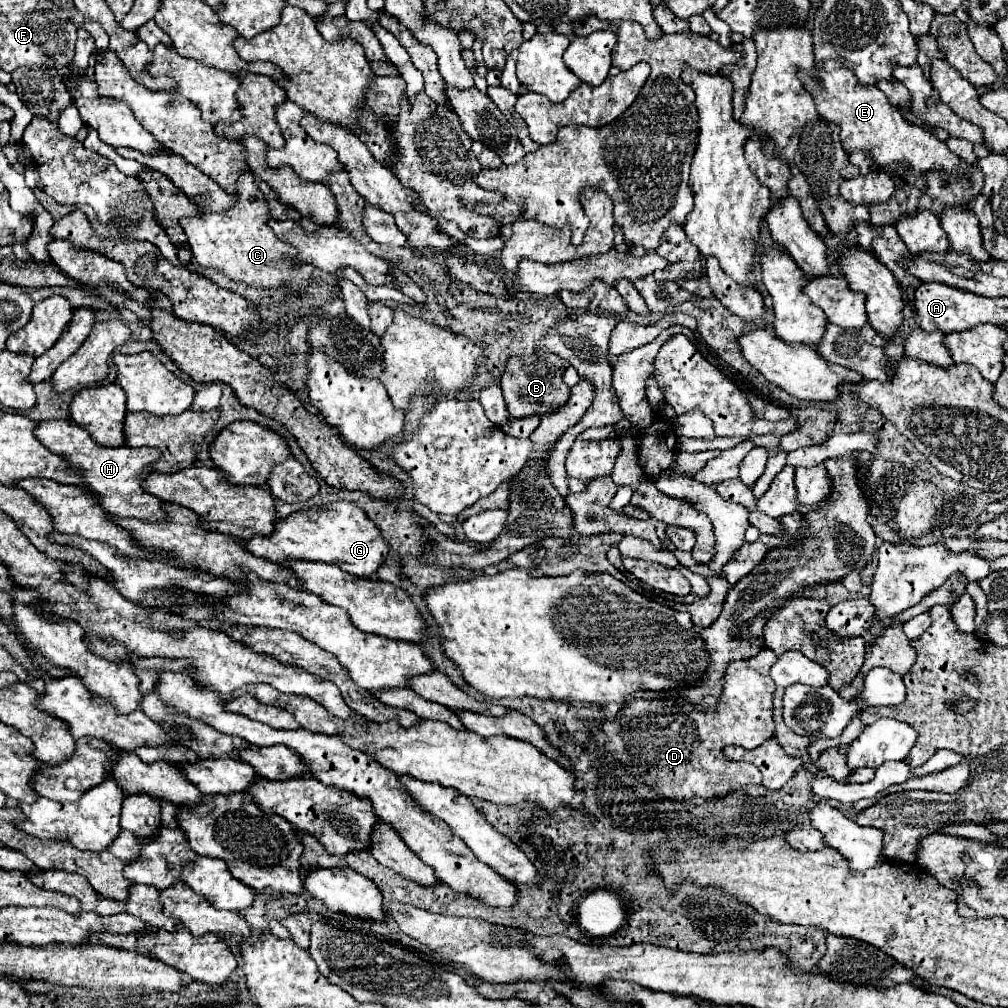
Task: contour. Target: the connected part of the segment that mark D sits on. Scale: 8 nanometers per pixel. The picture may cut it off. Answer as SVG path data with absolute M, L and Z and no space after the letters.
M762 649L758 655L746 661L728 663L726 687L724 687L724 693L720 695L720 705L716 709L698 711L698 709L692 709L688 701L682 701L680 697L672 697L672 695L662 699L652 699L652 701L634 699L628 703L628 707L622 709L622 717L618 717L614 723L606 721L602 725L602 733L596 737L598 745L604 745L606 751L614 751L614 757L622 765L632 765L634 773L640 775L640 781L650 787L656 787L658 795L664 799L702 803L704 799L710 799L714 795L726 795L742 785L760 783L762 775L758 767L754 767L752 763L734 763L722 755L722 749L726 745L740 745L746 749L754 749L772 737L774 681L770 679L768 669L772 667L774 659L776 659L774 651Z

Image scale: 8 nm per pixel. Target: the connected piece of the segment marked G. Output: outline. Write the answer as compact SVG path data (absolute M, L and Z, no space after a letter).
M350 501L330 503L326 507L298 511L286 519L278 521L274 535L270 539L250 539L244 543L246 549L262 559L272 563L282 563L288 559L300 561L322 561L334 563L342 571L358 575L358 577L372 577L378 567L382 567L390 547L382 537L382 531L370 521L370 517Z

